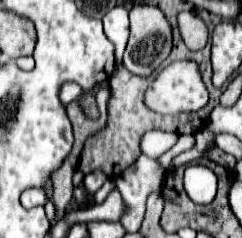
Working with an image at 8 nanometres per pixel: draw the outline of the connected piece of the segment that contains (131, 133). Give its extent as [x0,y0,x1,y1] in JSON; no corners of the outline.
[79,31,224,177]

